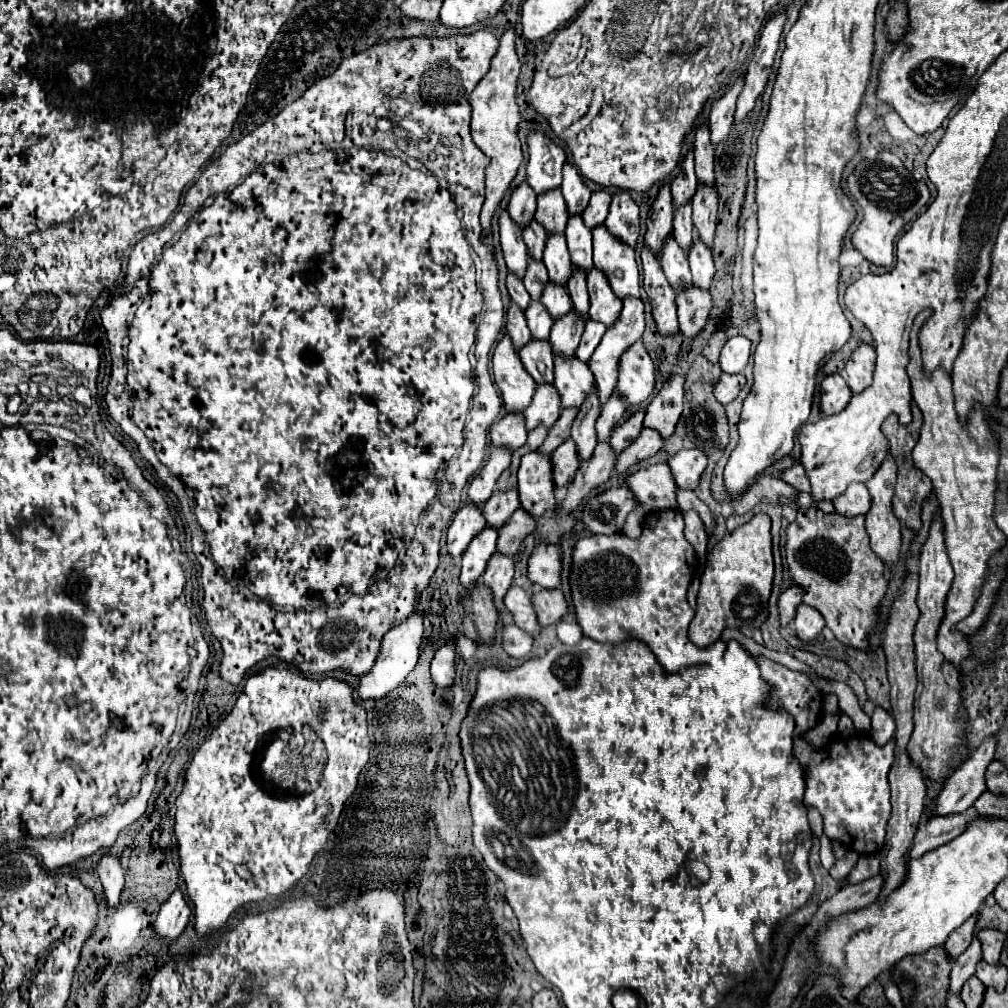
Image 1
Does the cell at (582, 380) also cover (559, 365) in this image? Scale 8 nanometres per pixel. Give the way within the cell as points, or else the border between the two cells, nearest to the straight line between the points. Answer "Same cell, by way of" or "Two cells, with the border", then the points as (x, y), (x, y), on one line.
Same cell, by way of (573, 382)

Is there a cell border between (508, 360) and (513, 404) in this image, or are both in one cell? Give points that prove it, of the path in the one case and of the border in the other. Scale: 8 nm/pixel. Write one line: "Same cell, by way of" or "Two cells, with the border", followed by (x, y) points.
Same cell, by way of (521, 396)

